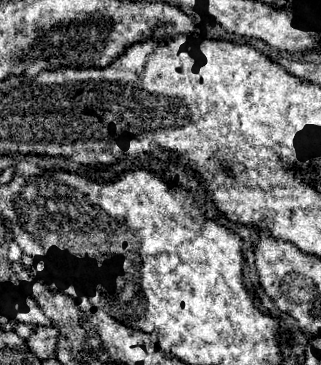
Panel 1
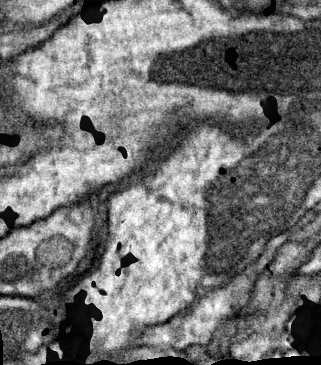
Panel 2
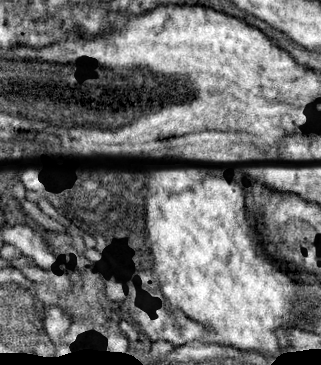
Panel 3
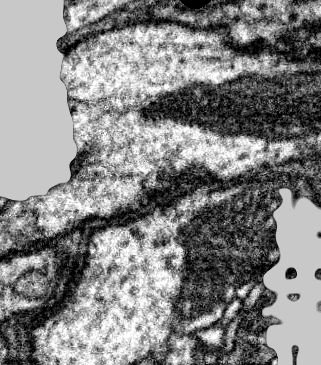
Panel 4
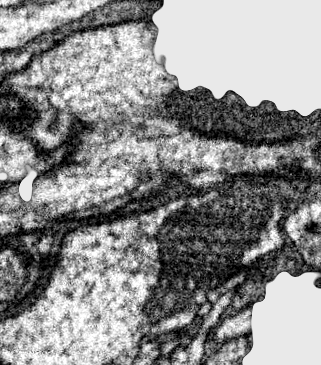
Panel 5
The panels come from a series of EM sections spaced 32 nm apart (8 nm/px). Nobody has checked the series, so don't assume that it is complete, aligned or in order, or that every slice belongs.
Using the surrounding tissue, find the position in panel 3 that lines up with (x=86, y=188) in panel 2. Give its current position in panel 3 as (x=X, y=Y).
(x=265, y=175)

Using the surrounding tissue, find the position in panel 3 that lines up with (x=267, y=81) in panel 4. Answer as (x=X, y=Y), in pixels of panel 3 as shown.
(x=69, y=68)

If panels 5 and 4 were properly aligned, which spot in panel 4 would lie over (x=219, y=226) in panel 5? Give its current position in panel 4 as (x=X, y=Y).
(x=244, y=222)

